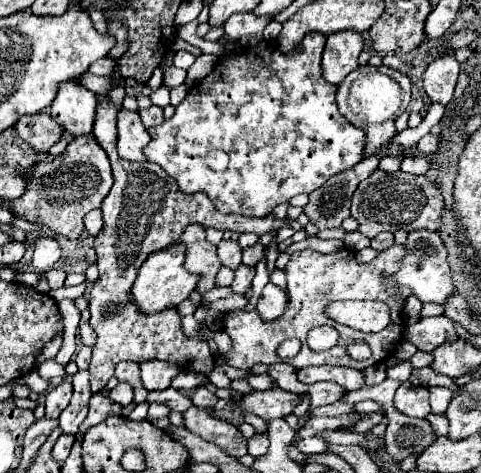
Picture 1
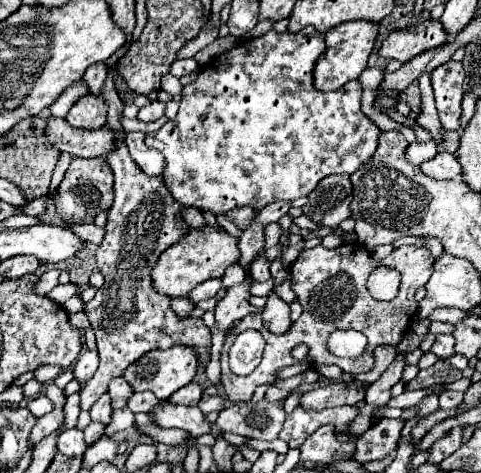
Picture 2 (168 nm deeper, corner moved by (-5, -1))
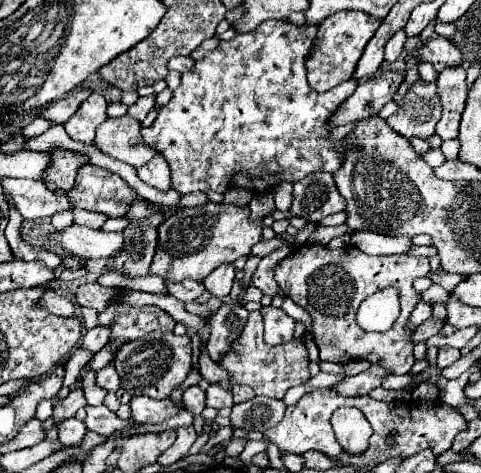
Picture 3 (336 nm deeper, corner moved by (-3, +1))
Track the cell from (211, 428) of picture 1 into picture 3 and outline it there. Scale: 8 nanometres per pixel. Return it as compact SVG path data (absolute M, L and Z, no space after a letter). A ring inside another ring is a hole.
M138 395L130 401L132 419L136 423L162 423L174 415L178 415L184 407L180 403L172 403L172 399L156 401L148 399L146 395Z

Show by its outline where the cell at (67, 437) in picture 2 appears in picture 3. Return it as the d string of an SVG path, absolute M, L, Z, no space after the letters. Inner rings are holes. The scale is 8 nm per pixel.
M70 417L66 421L60 423L60 429L58 429L58 439L62 443L62 447L74 447L76 443L82 441L86 433L86 427L82 421L78 421L76 417Z

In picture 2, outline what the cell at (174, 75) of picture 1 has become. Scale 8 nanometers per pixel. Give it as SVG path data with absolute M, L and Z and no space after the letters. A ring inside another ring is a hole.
M166 75L164 79L162 79L162 89L164 91L168 91L170 95L176 95L176 93L180 93L182 91L182 85L180 85L180 79L176 79L174 75Z

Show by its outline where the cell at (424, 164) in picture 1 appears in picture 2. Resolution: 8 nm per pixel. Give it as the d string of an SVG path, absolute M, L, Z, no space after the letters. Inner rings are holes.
M438 153L434 159L420 165L422 173L426 173L432 179L454 179L462 175L462 165L456 161L456 155L452 153Z

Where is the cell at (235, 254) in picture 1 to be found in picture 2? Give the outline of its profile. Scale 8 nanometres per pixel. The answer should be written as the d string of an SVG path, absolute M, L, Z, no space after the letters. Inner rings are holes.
M234 263L234 265L230 265L230 267L226 269L226 273L222 275L222 287L224 287L224 289L230 289L230 287L242 283L244 279L246 279L246 271L242 269L240 263Z

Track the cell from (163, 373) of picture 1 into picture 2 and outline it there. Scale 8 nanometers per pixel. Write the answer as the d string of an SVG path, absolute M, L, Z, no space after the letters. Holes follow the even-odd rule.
M172 345L170 349L154 349L154 351L144 353L138 361L128 365L128 369L124 371L122 377L130 383L130 387L134 391L152 391L158 399L166 401L166 399L170 399L170 395L174 391L192 383L192 379L196 375L196 365L198 365L198 355L192 347Z

